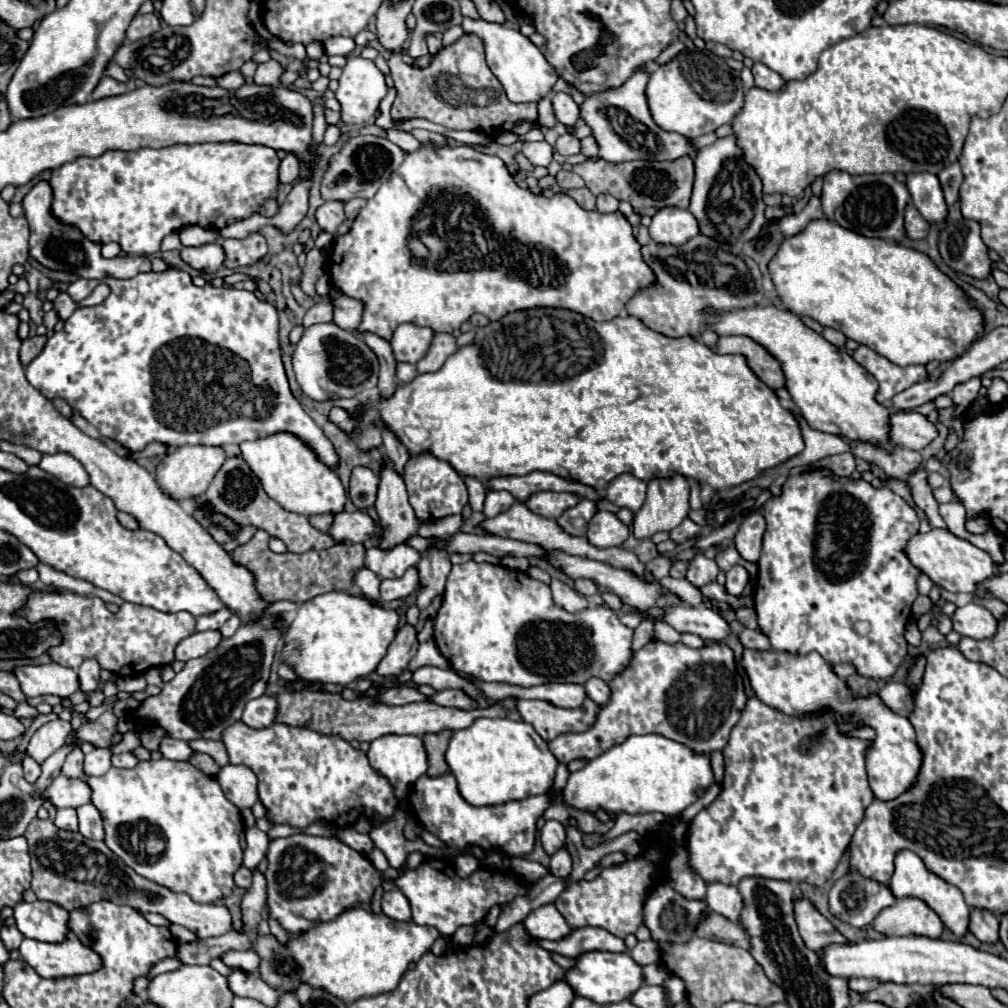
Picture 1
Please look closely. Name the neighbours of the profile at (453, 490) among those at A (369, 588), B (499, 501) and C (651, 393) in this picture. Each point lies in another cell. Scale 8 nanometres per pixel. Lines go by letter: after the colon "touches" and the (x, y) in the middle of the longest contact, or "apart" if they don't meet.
A: apart
B: apart
C: touches (439, 459)

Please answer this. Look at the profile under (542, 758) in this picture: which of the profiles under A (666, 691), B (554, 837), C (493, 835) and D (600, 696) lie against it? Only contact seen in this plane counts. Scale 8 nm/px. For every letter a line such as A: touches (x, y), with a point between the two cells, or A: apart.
A: touches (552, 752)
B: apart
C: touches (492, 804)
D: apart

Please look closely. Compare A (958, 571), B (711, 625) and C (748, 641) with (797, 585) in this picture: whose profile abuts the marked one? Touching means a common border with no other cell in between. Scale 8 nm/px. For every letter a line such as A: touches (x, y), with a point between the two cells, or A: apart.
A: touches (908, 556)
B: apart
C: touches (767, 637)

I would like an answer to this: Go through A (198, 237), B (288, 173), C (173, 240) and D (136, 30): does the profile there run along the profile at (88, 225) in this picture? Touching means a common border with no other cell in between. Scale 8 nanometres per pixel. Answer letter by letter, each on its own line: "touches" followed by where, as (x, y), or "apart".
A: touches (199, 226)
B: touches (277, 171)
C: touches (165, 236)
D: apart

